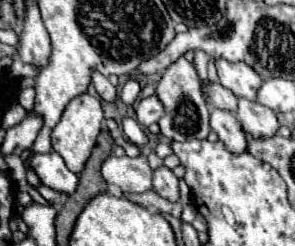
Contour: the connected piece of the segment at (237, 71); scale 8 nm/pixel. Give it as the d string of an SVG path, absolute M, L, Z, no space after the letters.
M216 59L214 65L218 69L218 79L226 89L230 89L236 97L246 97L250 101L256 99L256 87L260 87L262 77L248 63Z

